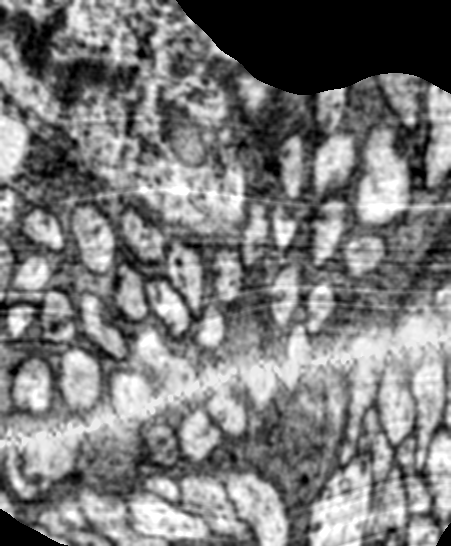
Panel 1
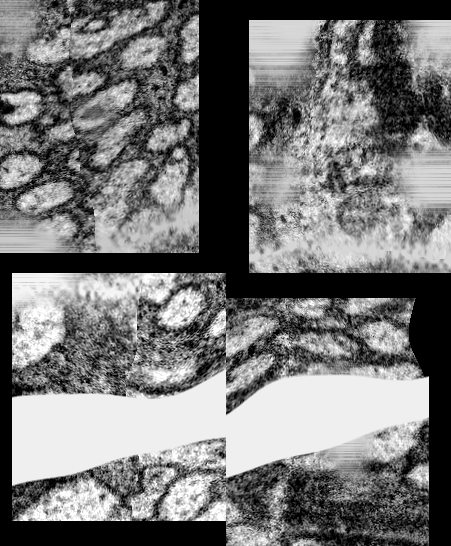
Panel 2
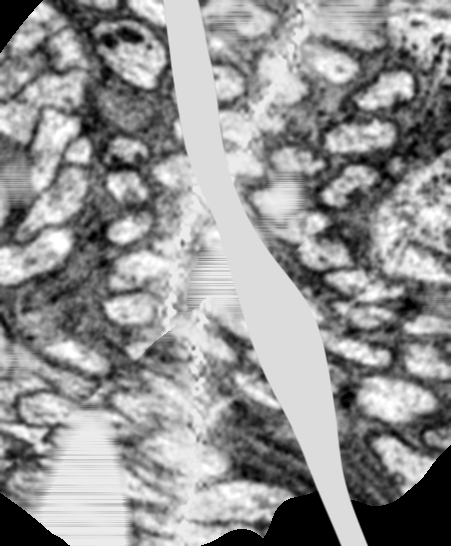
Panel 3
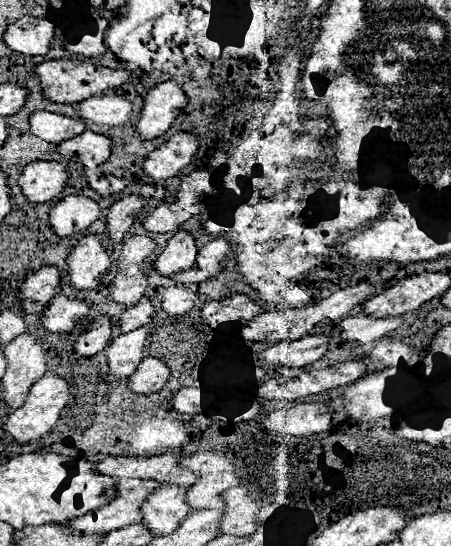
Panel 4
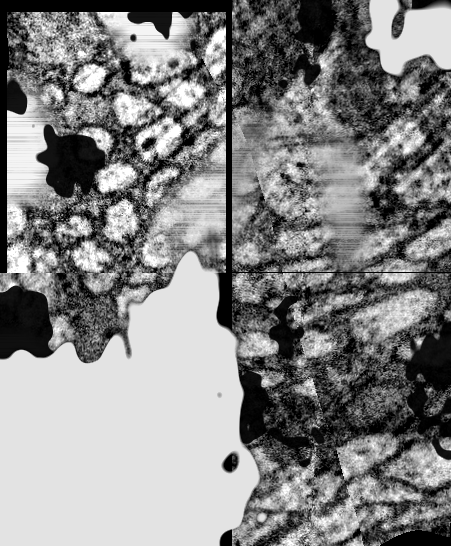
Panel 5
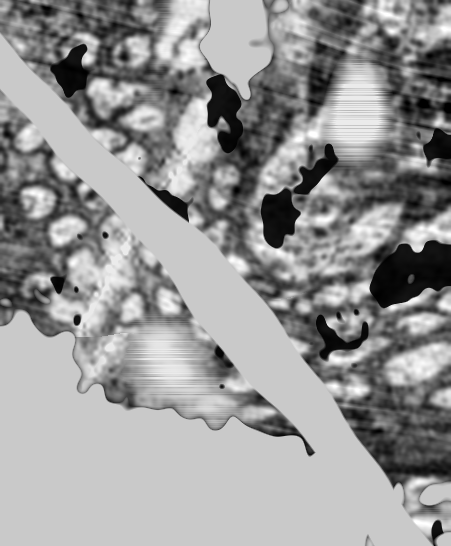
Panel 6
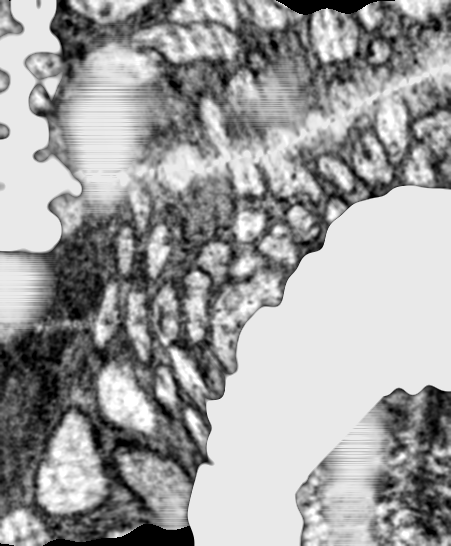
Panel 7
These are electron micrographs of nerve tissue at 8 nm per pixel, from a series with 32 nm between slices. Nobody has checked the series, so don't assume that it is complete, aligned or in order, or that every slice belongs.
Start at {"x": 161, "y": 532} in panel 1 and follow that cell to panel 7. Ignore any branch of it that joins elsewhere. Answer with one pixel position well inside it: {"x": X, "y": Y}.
{"x": 216, "y": 6}

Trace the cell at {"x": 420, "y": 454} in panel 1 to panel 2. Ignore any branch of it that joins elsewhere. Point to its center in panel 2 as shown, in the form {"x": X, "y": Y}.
{"x": 222, "y": 516}

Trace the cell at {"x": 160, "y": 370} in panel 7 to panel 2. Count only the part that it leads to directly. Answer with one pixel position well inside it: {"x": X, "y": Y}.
{"x": 384, "y": 338}

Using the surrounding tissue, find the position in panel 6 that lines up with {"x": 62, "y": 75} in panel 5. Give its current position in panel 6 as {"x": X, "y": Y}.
{"x": 6, "y": 133}

